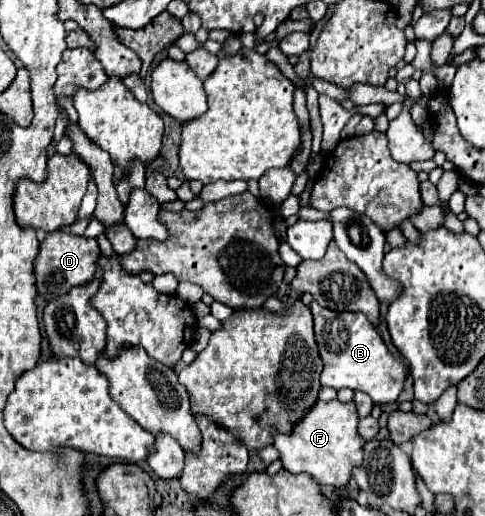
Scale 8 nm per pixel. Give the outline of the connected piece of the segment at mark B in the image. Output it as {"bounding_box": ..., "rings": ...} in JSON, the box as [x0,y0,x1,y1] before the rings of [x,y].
{"bounding_box":[310,301,406,405],"rings":[[[316,301],[310,303],[310,311],[314,315],[314,335],[316,335],[316,343],[318,343],[318,353],[320,353],[320,359],[324,363],[324,369],[322,369],[322,375],[320,375],[322,387],[332,387],[332,389],[348,387],[352,391],[362,391],[362,393],[370,395],[376,405],[394,403],[398,399],[400,391],[402,391],[402,385],[404,385],[404,379],[406,379],[406,367],[390,355],[390,351],[386,349],[380,333],[366,319],[366,315],[330,311],[330,309],[320,307]]]}

